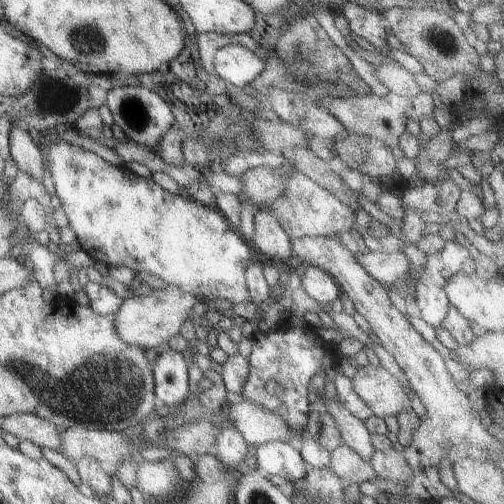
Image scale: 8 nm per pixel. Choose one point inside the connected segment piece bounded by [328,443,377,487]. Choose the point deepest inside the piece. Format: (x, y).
(344, 463)

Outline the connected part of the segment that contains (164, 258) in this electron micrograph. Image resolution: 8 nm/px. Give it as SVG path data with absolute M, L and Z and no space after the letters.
M58 142L48 144L48 150L46 152L46 165L47 174L51 177L53 183L53 191L59 199L61 210L67 217L68 227L75 233L75 241L78 243L80 250L84 251L93 261L103 263L104 265L111 267L127 267L135 274L139 272L145 272L151 276L155 276L162 280L165 285L172 285L178 287L181 291L188 294L194 294L198 299L213 299L215 300L228 300L237 305L240 303L250 302L246 285L244 282L244 273L246 267L251 263L251 247L248 242L244 240L238 232L231 227L231 224L213 207L209 207L189 198L183 191L181 194L169 194L169 192L163 190L156 184L152 178L143 179L133 174L131 171L124 167L112 166L93 154L73 144L67 144L67 142Z

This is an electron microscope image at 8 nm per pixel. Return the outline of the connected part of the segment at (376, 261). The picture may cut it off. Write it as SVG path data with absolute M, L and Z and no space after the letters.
M367 250L365 253L353 253L351 256L371 279L382 286L402 278L408 270L408 261L400 251L386 254Z

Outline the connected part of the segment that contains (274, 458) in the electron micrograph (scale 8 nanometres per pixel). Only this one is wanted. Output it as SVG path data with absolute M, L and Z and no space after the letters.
M268 441L253 448L252 466L266 473L268 477L276 475L288 482L295 482L307 472L307 466L303 463L299 452L285 441Z

